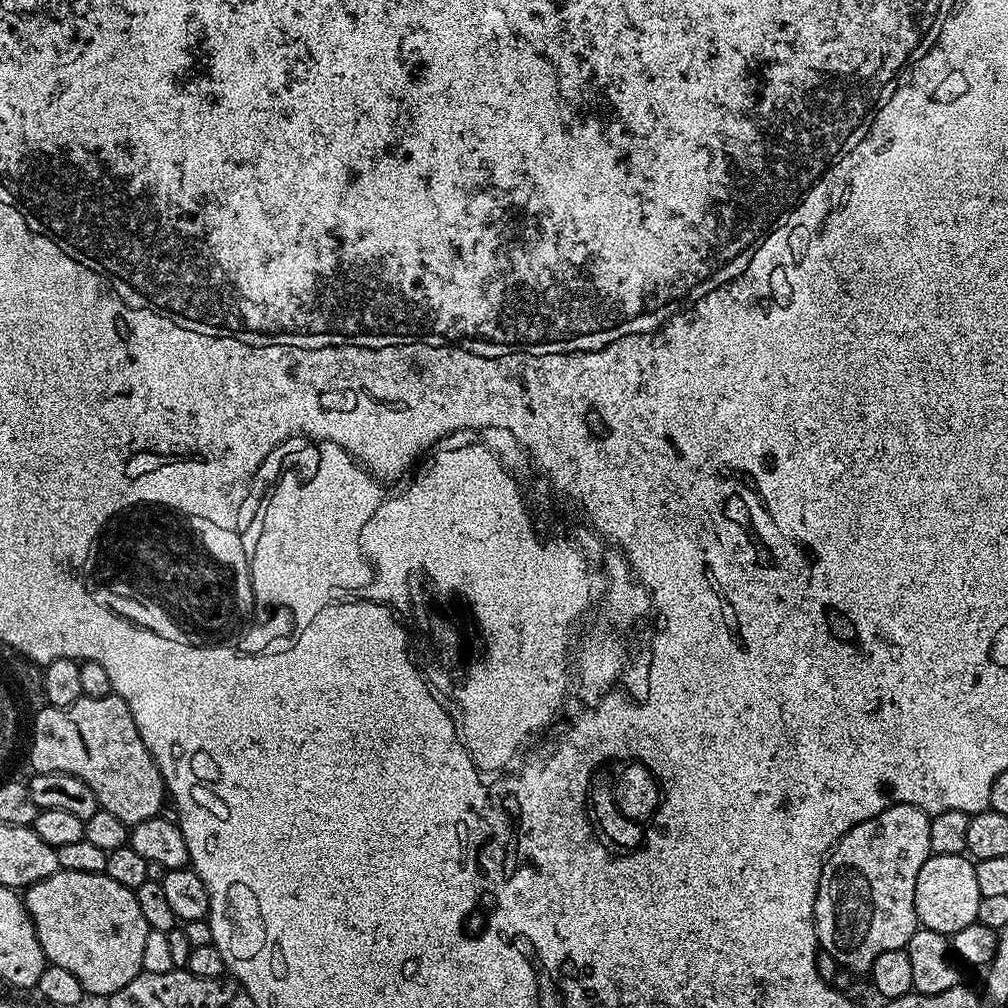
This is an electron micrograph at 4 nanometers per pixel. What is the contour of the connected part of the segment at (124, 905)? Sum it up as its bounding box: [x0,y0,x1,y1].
[23,871,150,998]

